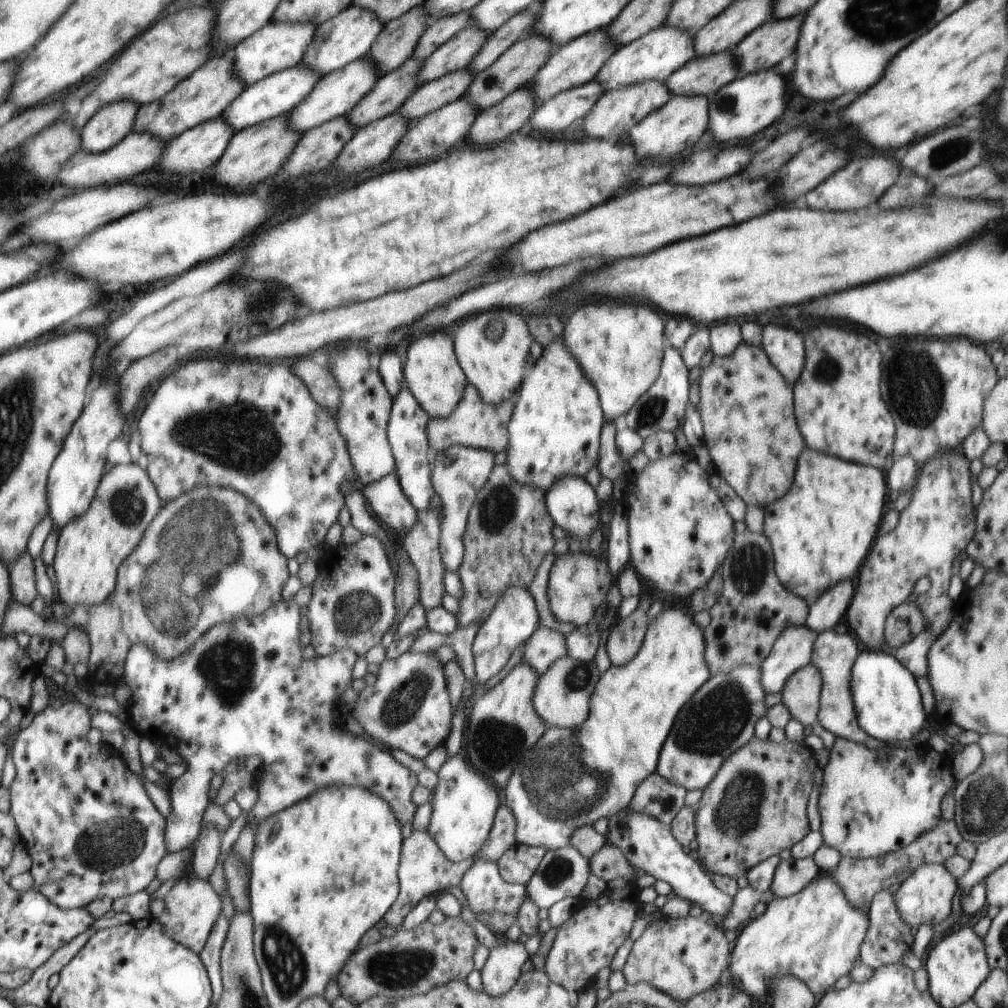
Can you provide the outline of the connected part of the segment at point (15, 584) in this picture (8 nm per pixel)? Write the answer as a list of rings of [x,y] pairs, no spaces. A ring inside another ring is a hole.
[[[26,551],[18,557],[10,567],[11,591],[13,598],[20,604],[29,606],[38,596],[36,591],[36,575],[34,574],[34,560]]]

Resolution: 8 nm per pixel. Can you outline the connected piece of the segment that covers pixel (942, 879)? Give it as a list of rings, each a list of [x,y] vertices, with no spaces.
[[[942,863],[920,865],[904,882],[895,894],[895,905],[899,915],[911,928],[920,924],[936,924],[946,920],[952,910],[952,900],[958,890],[958,879]]]

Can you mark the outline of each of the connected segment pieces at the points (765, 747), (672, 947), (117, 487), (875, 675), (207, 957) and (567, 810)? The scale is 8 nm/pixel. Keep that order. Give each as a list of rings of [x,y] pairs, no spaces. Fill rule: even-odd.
[[[755,736],[752,737],[752,740],[746,746],[739,748],[722,763],[718,772],[714,775],[712,782],[706,788],[703,788],[702,798],[698,804],[698,810],[695,812],[695,839],[698,842],[698,849],[694,853],[696,859],[701,862],[701,865],[709,873],[712,872],[714,875],[726,875],[737,879],[742,875],[746,876],[746,873],[752,866],[766,860],[769,856],[778,855],[782,850],[786,850],[786,848],[791,849],[794,843],[800,842],[804,838],[804,835],[810,832],[806,817],[806,805],[808,804],[810,792],[812,792],[812,786],[814,786],[814,770],[816,770],[816,766],[818,764],[814,757],[814,751],[803,743],[795,743],[788,738],[781,743],[775,743],[768,739],[760,741]]]
[[[702,916],[652,919],[633,942],[624,964],[628,985],[645,982],[678,1001],[694,998],[718,984],[720,975],[729,968],[730,944],[722,929],[710,926]]]
[[[132,460],[128,464],[114,466],[112,470],[106,472],[106,478],[102,478],[102,486],[97,486],[98,498],[93,498],[94,506],[90,506],[84,514],[74,517],[60,530],[53,566],[58,599],[66,603],[69,608],[74,608],[76,605],[97,605],[112,596],[120,566],[140,544],[145,530],[149,528],[150,523],[155,519],[154,516],[157,516],[158,510],[162,508],[160,492],[156,492],[156,484],[152,484],[152,481],[147,468]]]
[[[862,648],[851,666],[849,691],[860,728],[883,743],[910,740],[926,727],[930,715],[924,712],[915,676],[892,655]]]
[[[222,913],[217,918],[216,924],[213,926],[213,930],[210,933],[208,944],[202,949],[201,957],[204,966],[206,967],[208,976],[210,976],[210,982],[212,982],[212,990],[214,990],[214,996],[212,996],[212,1002],[216,1004],[221,997],[223,991],[223,980],[221,977],[221,950],[227,937],[229,929],[228,918]]]
[[[678,608],[662,610],[662,612],[656,615],[654,620],[649,623],[645,639],[643,640],[638,654],[636,654],[628,664],[619,667],[612,665],[606,672],[601,673],[594,692],[591,694],[588,718],[577,728],[561,729],[557,726],[548,726],[532,750],[526,752],[524,758],[515,765],[515,769],[504,788],[504,804],[510,807],[516,821],[515,838],[517,844],[531,847],[544,847],[547,852],[548,850],[553,851],[570,845],[571,836],[574,834],[575,830],[578,830],[578,827],[590,826],[598,822],[598,819],[601,818],[610,820],[612,815],[615,815],[622,809],[628,808],[638,785],[647,776],[650,776],[653,772],[657,772],[660,751],[662,750],[665,738],[668,738],[672,726],[674,726],[674,720],[676,720],[678,713],[711,675],[708,663],[705,659],[705,638],[703,630],[695,623],[692,616],[689,616],[686,612]]]

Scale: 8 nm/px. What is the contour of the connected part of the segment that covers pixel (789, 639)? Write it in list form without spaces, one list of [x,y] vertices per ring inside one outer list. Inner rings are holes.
[[[808,625],[786,627],[761,662],[761,683],[766,694],[783,692],[790,675],[811,662],[813,644],[818,636]]]

